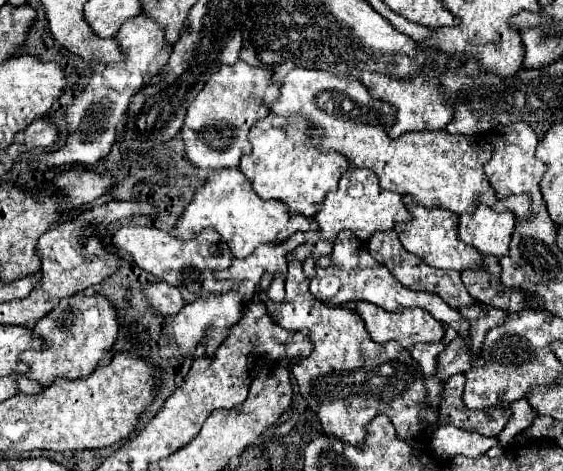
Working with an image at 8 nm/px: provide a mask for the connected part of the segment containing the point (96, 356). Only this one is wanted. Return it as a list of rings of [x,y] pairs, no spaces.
[[[79,293],[63,299],[47,317],[37,321],[33,331],[45,339],[47,347],[21,355],[21,361],[31,367],[29,377],[43,385],[51,385],[59,377],[79,379],[91,375],[113,347],[117,339],[117,311],[111,301],[105,301],[105,297],[97,293]]]

